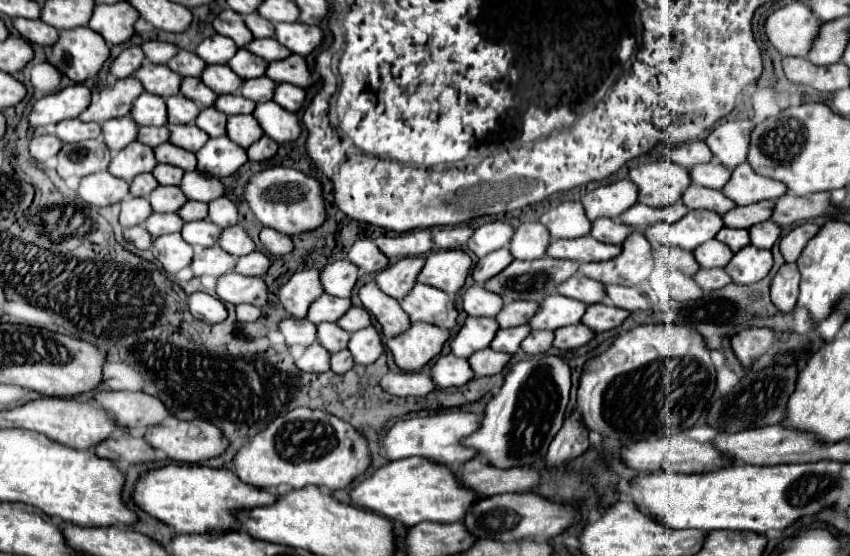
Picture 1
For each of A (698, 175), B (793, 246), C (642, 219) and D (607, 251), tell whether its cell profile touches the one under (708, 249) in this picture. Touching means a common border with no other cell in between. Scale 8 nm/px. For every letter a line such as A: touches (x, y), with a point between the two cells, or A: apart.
A: apart
B: apart
C: apart
D: apart

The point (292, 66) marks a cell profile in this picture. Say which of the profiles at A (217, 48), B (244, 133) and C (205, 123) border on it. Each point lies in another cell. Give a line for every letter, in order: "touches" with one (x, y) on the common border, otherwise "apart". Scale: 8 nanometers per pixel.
A: apart
B: apart
C: apart

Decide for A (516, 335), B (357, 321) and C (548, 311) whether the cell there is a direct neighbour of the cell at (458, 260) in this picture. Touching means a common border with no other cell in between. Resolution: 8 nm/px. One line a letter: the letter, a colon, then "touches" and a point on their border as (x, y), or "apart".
A: apart
B: apart
C: apart

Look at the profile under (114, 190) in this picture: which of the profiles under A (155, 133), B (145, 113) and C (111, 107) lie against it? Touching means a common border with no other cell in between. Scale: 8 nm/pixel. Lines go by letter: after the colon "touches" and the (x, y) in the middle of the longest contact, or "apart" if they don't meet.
A: apart
B: apart
C: apart

